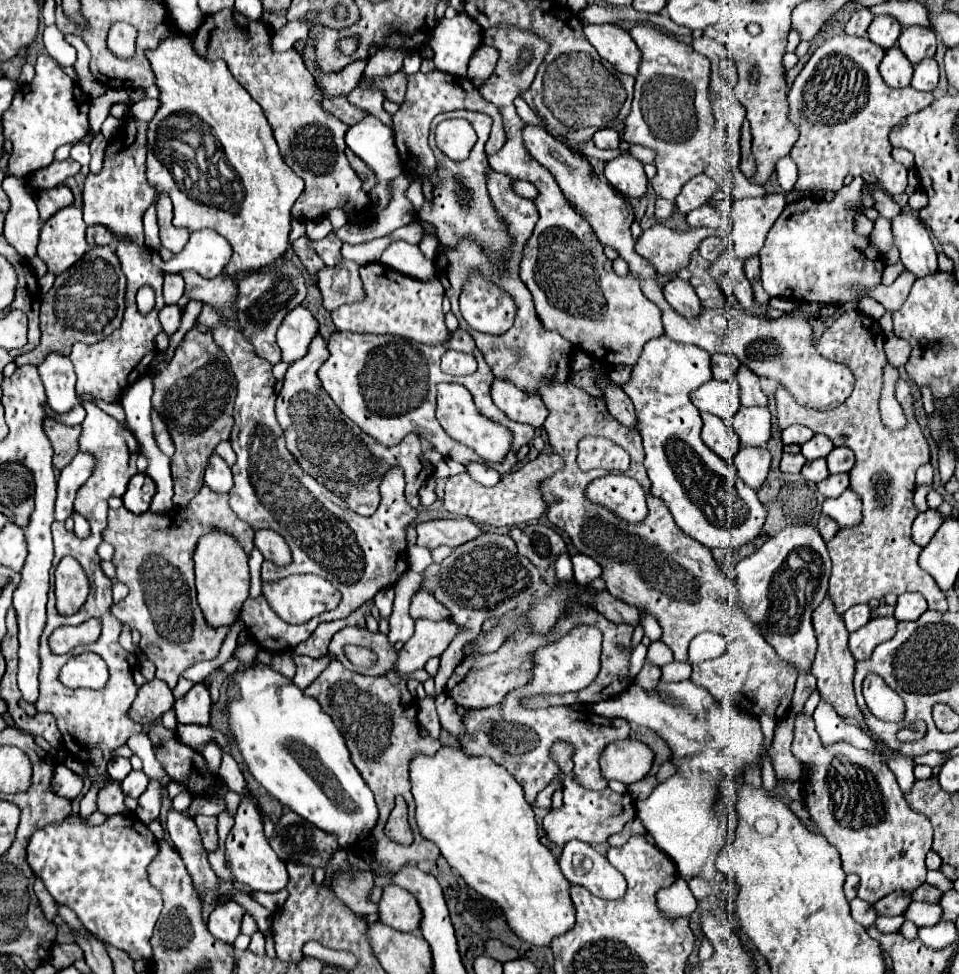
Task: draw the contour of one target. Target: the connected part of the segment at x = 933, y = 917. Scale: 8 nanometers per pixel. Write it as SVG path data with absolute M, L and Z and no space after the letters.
M911 902L905 910L905 918L921 926L935 926L941 922L943 910L939 904L925 904L925 902Z

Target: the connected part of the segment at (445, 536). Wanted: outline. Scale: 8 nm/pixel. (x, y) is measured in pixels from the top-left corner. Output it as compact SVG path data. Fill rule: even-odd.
M457 518L457 520L429 520L417 524L417 534L419 534L417 542L421 546L437 548L441 544L447 544L451 548L457 548L485 534L485 530L469 518Z

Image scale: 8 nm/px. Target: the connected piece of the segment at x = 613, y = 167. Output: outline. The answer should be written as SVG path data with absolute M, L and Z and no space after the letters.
M621 154L605 164L605 178L627 198L641 198L647 192L643 162L631 154Z

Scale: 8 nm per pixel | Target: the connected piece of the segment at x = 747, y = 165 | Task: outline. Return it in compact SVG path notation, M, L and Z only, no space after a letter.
M745 122L743 124L743 130L741 130L741 172L751 178L755 174L757 166L755 166L755 158L751 154L751 130L749 130L749 124Z

